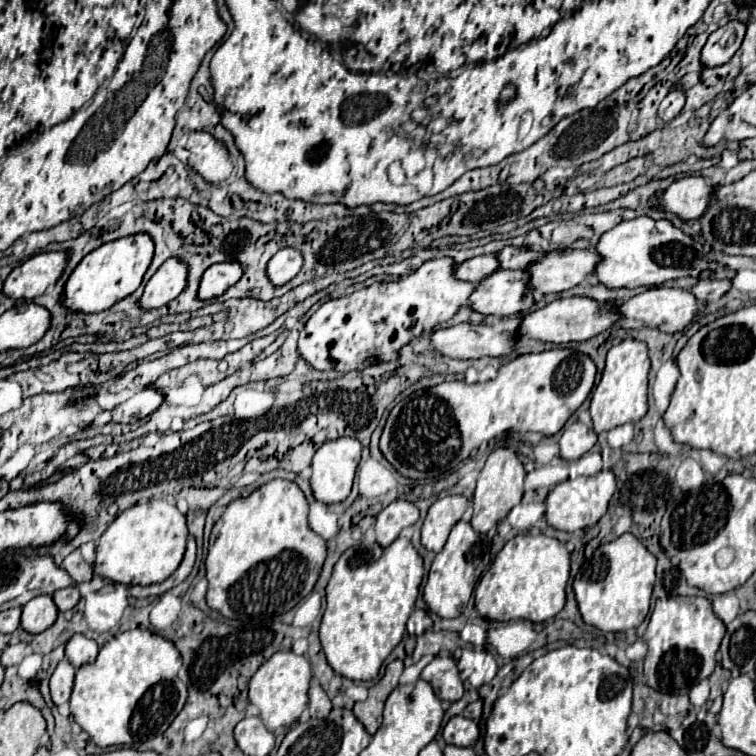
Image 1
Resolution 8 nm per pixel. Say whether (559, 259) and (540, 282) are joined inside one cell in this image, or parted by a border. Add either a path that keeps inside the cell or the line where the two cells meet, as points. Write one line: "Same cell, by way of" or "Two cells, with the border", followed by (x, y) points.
Same cell, by way of (552, 274)

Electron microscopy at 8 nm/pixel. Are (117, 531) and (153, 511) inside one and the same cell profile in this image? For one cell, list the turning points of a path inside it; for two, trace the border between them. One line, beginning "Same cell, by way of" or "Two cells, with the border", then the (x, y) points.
Same cell, by way of (138, 527)

